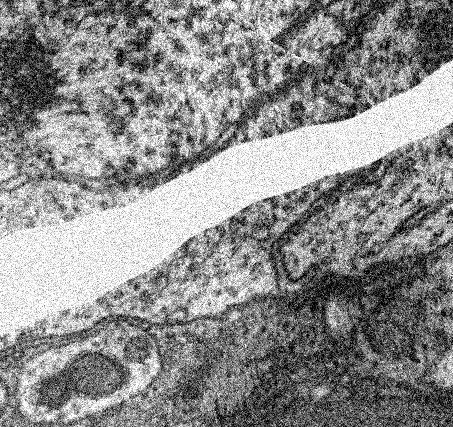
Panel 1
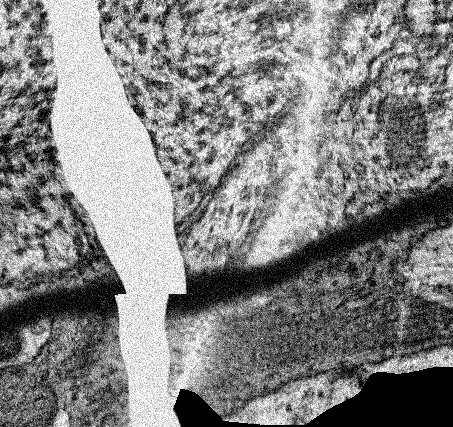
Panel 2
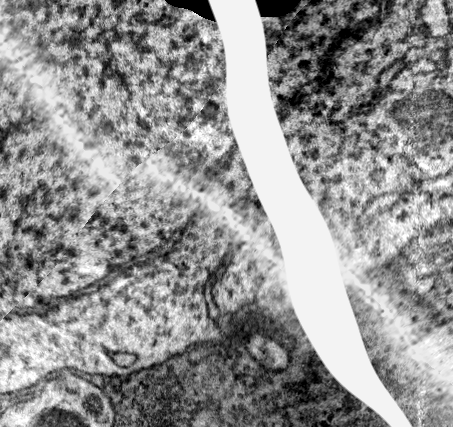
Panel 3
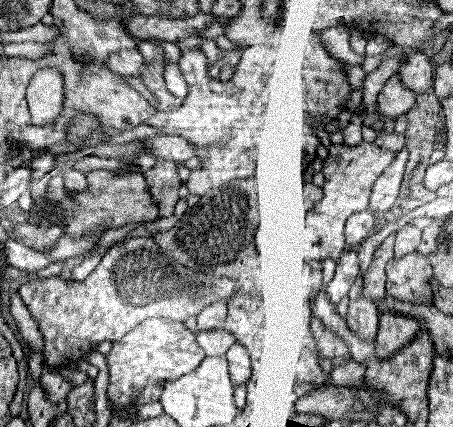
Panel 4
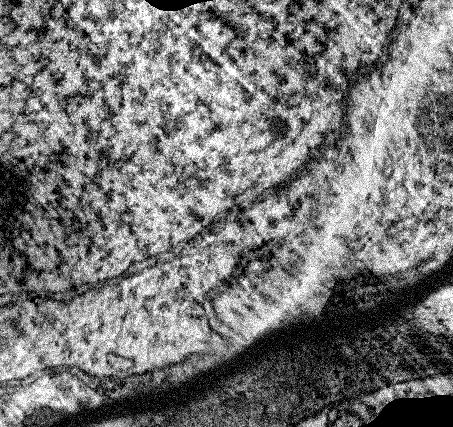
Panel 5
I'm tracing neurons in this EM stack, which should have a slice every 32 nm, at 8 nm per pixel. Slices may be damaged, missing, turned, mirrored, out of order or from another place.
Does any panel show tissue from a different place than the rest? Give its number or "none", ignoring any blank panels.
4

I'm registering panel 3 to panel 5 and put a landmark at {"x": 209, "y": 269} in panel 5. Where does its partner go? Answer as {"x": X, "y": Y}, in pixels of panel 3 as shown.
{"x": 206, "y": 253}

